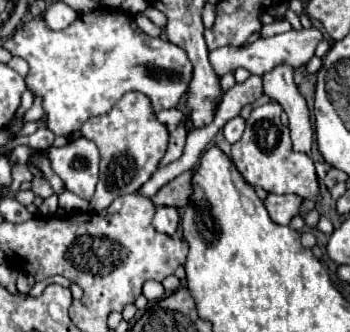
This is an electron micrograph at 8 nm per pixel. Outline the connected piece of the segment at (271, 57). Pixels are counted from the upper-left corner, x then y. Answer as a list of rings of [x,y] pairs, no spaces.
[[[317,27],[299,29],[299,31],[291,29],[287,33],[273,35],[269,39],[257,39],[253,45],[249,45],[245,49],[239,49],[239,47],[215,49],[209,53],[209,61],[211,61],[211,65],[219,77],[223,77],[229,69],[237,69],[237,67],[243,67],[249,73],[257,73],[257,75],[263,75],[263,71],[271,71],[271,67],[275,67],[279,63],[291,63],[297,69],[297,67],[305,65],[315,55],[315,47],[321,39],[323,39],[323,33]]]

